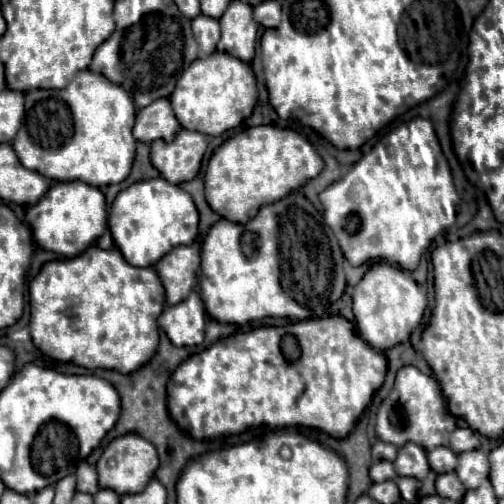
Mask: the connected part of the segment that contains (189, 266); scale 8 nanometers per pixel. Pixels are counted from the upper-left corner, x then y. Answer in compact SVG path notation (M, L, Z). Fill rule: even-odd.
M180 245L156 263L156 273L166 289L168 305L176 305L194 289L200 267L200 245Z

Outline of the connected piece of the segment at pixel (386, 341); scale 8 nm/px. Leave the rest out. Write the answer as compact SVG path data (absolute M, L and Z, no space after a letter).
M376 263L354 287L352 299L358 333L376 351L386 351L398 343L404 343L410 333L420 325L428 307L426 291L410 277L410 273L388 263Z

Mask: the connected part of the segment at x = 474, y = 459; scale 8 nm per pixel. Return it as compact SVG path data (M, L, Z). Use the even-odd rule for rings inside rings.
M474 449L458 455L456 475L460 477L466 489L476 489L484 479L488 479L488 473L490 473L490 461L484 451Z

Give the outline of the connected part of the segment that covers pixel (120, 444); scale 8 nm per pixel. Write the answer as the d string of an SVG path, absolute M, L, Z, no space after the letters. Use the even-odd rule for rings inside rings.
M128 433L124 437L114 439L102 453L102 457L98 459L98 483L100 487L108 487L114 489L118 495L126 495L126 493L140 493L140 489L144 489L144 485L148 485L148 481L154 477L154 471L158 469L158 453L156 447L146 441L144 437L136 435L136 433Z

